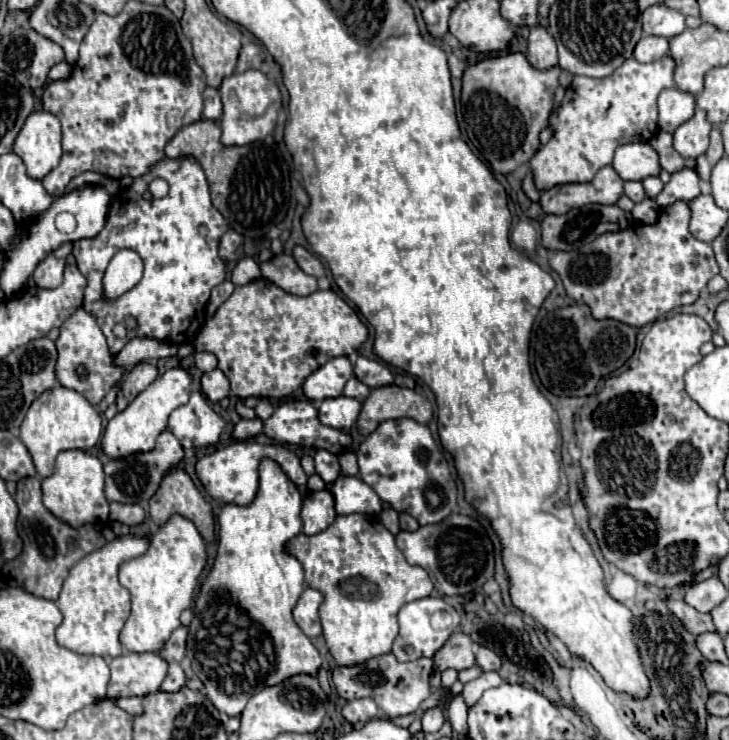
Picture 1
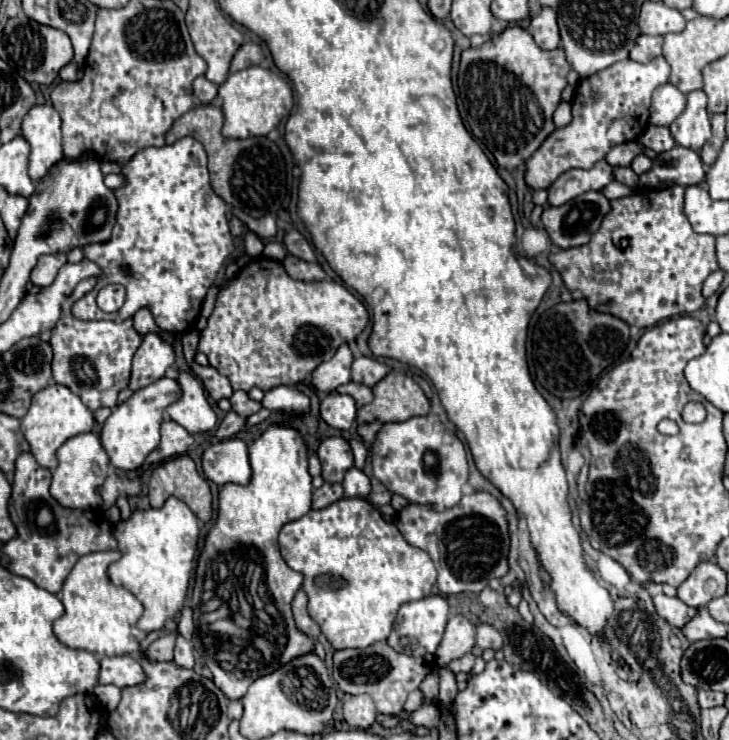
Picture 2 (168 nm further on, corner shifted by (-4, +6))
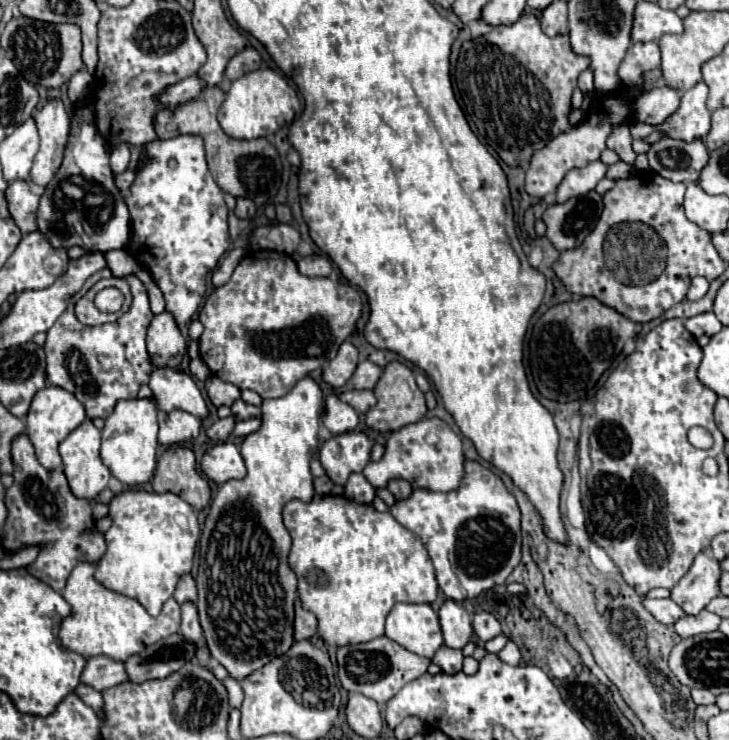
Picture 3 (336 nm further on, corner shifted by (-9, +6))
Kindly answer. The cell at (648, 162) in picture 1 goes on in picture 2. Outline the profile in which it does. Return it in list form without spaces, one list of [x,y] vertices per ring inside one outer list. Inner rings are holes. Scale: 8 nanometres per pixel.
[[[624,142],[614,146],[608,154],[606,154],[606,162],[610,166],[630,166],[632,158],[642,154],[642,144],[640,142]]]

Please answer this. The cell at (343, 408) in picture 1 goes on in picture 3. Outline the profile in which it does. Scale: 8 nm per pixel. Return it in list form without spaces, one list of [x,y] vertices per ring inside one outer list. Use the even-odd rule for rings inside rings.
[[[335,394],[327,396],[325,400],[325,414],[323,414],[323,424],[329,428],[331,434],[343,434],[349,432],[357,426],[359,416],[353,406],[347,402],[339,400]]]

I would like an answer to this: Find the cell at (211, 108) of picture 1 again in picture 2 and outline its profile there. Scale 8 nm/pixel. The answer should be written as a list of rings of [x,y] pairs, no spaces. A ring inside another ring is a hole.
[[[198,76],[194,82],[192,82],[192,90],[194,90],[194,98],[196,102],[202,102],[202,104],[210,104],[216,100],[216,94],[218,94],[218,86],[208,82],[204,76]]]

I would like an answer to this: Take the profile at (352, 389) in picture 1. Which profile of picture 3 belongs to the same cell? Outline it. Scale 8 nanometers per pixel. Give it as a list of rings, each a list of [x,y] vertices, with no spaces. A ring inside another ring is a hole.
[[[347,390],[347,392],[341,392],[339,398],[347,404],[351,404],[357,412],[363,412],[363,414],[377,404],[373,390]]]

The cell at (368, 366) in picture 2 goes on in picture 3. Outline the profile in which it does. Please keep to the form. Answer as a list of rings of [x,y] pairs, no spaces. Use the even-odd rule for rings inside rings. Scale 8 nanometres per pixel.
[[[369,360],[359,362],[359,366],[357,366],[355,374],[351,376],[351,380],[345,386],[337,389],[333,388],[332,391],[340,394],[347,390],[353,390],[353,388],[369,388],[369,390],[373,390],[375,384],[377,384],[377,380],[381,378],[381,374],[383,374],[383,370],[377,364],[373,364]]]

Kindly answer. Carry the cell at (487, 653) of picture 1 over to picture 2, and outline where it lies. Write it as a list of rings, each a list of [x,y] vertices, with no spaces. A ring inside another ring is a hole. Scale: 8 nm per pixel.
[[[478,624],[476,626],[476,644],[482,648],[482,650],[500,650],[502,648],[502,636],[500,632],[490,626],[490,624]]]

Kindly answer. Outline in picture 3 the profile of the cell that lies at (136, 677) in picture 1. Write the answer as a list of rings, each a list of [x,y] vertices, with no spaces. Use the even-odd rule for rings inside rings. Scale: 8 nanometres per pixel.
[[[95,656],[87,660],[87,666],[81,674],[81,682],[87,686],[93,686],[95,690],[107,690],[117,684],[127,682],[125,664],[107,656]]]

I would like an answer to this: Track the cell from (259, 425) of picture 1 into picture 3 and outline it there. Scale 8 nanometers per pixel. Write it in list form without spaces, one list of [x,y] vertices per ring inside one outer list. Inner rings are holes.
[[[229,416],[229,418],[223,418],[223,420],[217,420],[209,430],[207,430],[207,436],[215,442],[225,442],[231,432],[235,428],[235,416]]]

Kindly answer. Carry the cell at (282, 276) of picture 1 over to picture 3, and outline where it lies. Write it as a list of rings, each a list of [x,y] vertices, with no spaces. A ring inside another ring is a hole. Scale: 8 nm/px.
[[[305,256],[297,262],[297,268],[303,276],[309,276],[309,278],[331,274],[331,262],[325,256]]]

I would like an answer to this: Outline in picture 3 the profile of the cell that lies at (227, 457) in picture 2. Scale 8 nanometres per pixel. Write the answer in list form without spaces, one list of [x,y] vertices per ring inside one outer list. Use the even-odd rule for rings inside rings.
[[[221,442],[209,448],[201,460],[201,470],[207,478],[211,478],[217,484],[225,484],[229,480],[247,476],[241,452],[231,442]]]

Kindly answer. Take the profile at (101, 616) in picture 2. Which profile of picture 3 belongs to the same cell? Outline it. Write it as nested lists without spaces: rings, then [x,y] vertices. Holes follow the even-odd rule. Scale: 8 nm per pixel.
[[[79,562],[71,572],[67,586],[63,588],[63,598],[71,604],[71,614],[63,620],[59,628],[59,640],[67,650],[79,652],[85,658],[91,656],[109,656],[113,660],[125,662],[127,658],[143,652],[147,646],[153,646],[161,638],[175,634],[181,622],[179,604],[171,598],[157,618],[149,616],[147,610],[133,598],[107,590],[95,580],[95,564]]]

